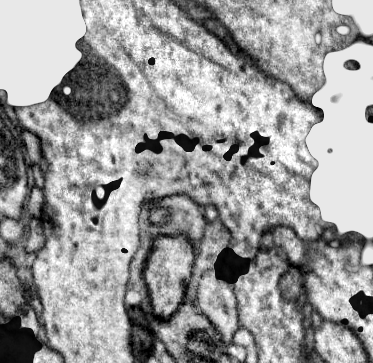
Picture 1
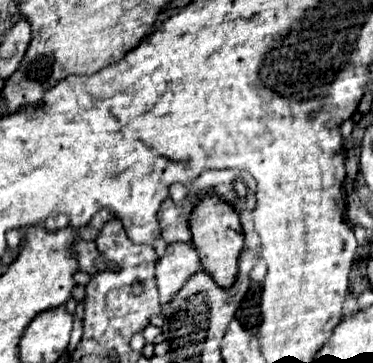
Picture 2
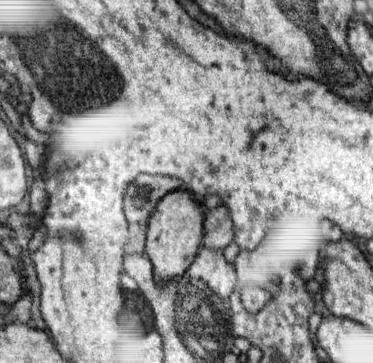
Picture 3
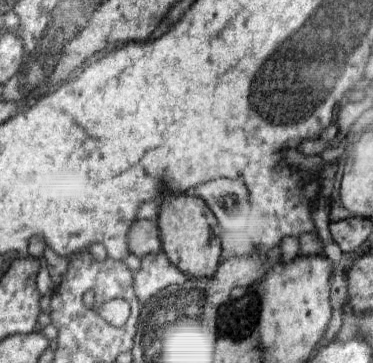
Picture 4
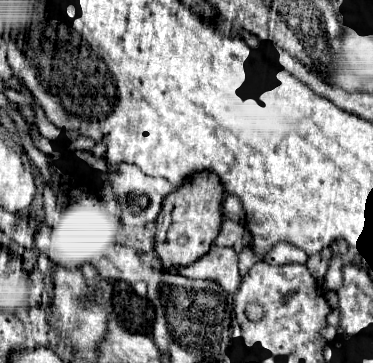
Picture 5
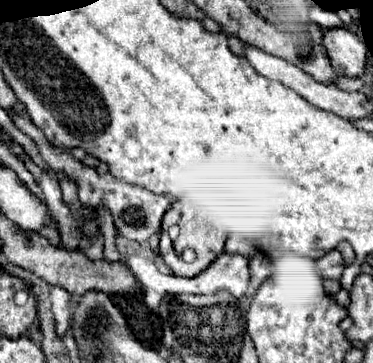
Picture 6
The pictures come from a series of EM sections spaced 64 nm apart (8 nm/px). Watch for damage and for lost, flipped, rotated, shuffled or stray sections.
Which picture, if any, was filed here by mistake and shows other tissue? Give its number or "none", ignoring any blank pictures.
none

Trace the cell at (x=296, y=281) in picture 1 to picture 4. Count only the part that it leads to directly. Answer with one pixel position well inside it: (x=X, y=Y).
(x=57, y=266)

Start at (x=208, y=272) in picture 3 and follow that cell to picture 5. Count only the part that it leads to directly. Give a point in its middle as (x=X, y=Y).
(x=220, y=266)

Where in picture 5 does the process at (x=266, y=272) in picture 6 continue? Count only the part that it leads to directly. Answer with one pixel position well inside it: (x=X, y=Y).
(x=247, y=259)

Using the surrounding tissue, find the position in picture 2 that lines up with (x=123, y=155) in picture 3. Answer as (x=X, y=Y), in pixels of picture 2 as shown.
(x=260, y=142)

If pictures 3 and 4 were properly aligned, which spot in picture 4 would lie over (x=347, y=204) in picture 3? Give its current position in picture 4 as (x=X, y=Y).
(x=21, y=217)

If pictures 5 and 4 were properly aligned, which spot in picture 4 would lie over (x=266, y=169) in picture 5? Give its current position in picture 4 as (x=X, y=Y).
(x=106, y=169)

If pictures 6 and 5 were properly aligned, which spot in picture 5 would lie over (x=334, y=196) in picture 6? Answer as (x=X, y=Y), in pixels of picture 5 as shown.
(x=332, y=190)

